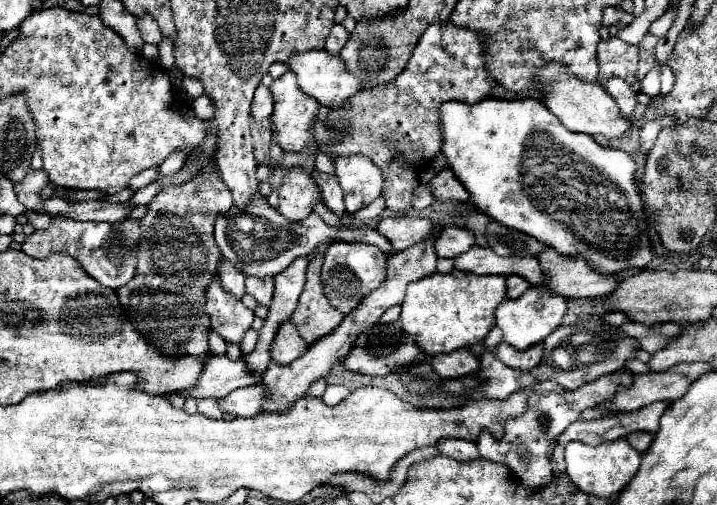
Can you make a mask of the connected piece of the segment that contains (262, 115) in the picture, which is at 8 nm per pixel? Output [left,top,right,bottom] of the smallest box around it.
[251,83,273,123]

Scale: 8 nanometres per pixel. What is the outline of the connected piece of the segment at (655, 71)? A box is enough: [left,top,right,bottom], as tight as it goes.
[641,63,661,97]

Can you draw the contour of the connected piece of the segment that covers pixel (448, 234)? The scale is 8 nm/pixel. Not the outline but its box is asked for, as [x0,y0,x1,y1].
[435,227,475,257]

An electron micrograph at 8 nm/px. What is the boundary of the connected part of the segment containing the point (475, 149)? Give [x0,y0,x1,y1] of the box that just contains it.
[439,97,651,275]

